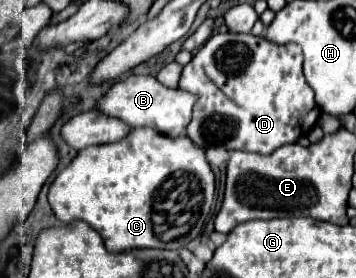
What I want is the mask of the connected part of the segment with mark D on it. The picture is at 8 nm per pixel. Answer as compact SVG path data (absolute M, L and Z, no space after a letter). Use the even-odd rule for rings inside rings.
M216 33L212 35L194 59L184 67L180 77L180 87L198 97L194 105L194 115L188 125L186 135L198 147L222 145L226 149L252 151L268 155L282 145L296 143L300 137L308 135L310 129L320 119L320 109L316 109L314 93L302 73L302 53L300 45L276 45L264 37L252 33Z

